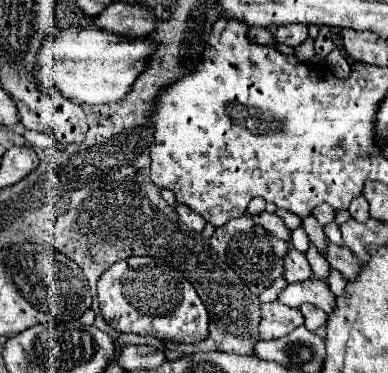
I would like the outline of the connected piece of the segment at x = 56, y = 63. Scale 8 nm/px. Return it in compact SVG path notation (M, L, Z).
M68 26L46 38L38 50L32 80L40 92L52 92L56 88L68 100L76 104L108 104L124 98L138 74L144 70L146 56L150 54L150 40L130 40L106 34L100 28Z

